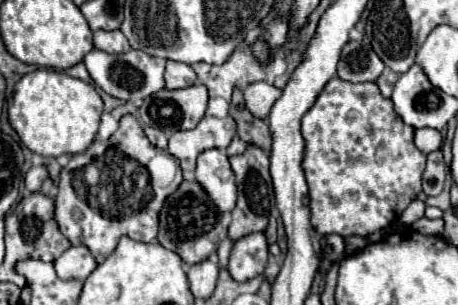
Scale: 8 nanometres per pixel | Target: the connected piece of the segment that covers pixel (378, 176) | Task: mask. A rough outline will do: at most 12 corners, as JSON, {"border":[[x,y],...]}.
{"border":[[334,76],[304,114],[310,224],[370,236],[426,154],[376,82]]}

